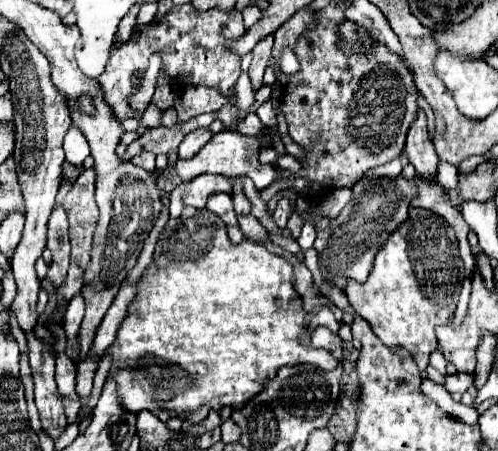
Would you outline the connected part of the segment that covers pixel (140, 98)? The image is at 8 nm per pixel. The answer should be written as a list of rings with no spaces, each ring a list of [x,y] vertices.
[[[153,53],[153,55],[149,57],[149,67],[147,67],[147,71],[145,71],[141,89],[139,89],[135,95],[129,97],[129,107],[133,109],[137,121],[141,121],[145,109],[147,109],[149,103],[151,103],[151,97],[153,97],[153,91],[155,91],[155,83],[157,83],[159,69],[161,69],[161,57],[159,57],[159,53]]]

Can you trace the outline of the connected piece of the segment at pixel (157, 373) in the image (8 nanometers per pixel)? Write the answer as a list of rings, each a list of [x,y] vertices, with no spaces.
[[[185,207],[181,217],[179,219],[169,219],[167,225],[163,227],[161,235],[159,235],[159,241],[155,245],[155,253],[153,253],[153,263],[145,269],[145,273],[141,275],[139,283],[137,283],[137,295],[135,299],[131,301],[131,305],[127,307],[127,317],[123,319],[119,331],[117,331],[117,337],[115,341],[109,345],[109,349],[105,351],[113,365],[109,369],[109,375],[113,375],[113,381],[117,383],[117,391],[119,391],[119,401],[121,401],[121,407],[133,415],[139,415],[141,411],[151,411],[155,417],[159,417],[163,423],[171,417],[181,417],[185,421],[191,421],[191,423],[201,423],[209,411],[219,411],[223,407],[231,407],[231,409],[239,409],[243,407],[249,399],[253,399],[263,381],[265,379],[273,379],[277,375],[277,371],[285,365],[297,365],[297,363],[313,363],[313,365],[319,365],[321,369],[325,371],[331,371],[337,367],[337,359],[325,351],[325,349],[315,349],[315,347],[301,347],[299,343],[299,337],[305,333],[305,331],[313,331],[315,327],[319,325],[325,325],[329,327],[333,333],[339,331],[339,323],[335,321],[333,313],[331,311],[319,311],[317,315],[313,315],[313,321],[309,327],[303,327],[303,319],[307,315],[307,311],[301,307],[301,299],[297,299],[297,293],[293,289],[293,267],[283,259],[283,257],[277,257],[273,253],[269,253],[263,245],[259,243],[253,243],[249,239],[243,239],[239,245],[231,243],[227,233],[225,233],[225,223],[215,215],[211,213],[209,209],[195,209],[195,207]]]

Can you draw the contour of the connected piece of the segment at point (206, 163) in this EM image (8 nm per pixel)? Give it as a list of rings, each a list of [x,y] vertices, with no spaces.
[[[221,131],[215,133],[211,137],[211,141],[191,159],[177,159],[177,163],[171,167],[167,165],[163,171],[155,171],[155,181],[157,187],[165,193],[165,191],[173,191],[177,185],[181,185],[183,181],[191,181],[197,175],[203,173],[213,173],[213,175],[223,175],[223,177],[241,177],[246,176],[253,181],[257,189],[265,189],[271,185],[273,179],[277,177],[277,170],[271,164],[262,164],[257,159],[259,151],[261,151],[261,141],[257,137],[247,137],[241,135],[237,131]]]

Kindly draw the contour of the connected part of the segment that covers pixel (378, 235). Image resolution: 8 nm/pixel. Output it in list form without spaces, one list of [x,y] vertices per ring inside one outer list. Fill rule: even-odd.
[[[367,177],[351,187],[351,201],[331,221],[329,229],[317,233],[315,251],[319,255],[321,277],[337,289],[345,289],[347,279],[365,283],[373,269],[377,249],[381,249],[387,237],[401,227],[409,217],[411,199],[417,195],[417,185],[407,177]]]

